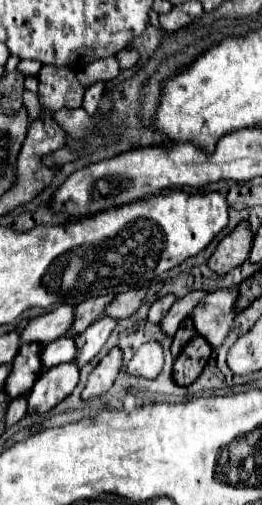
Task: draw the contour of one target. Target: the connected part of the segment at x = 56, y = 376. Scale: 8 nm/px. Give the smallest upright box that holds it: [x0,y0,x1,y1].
[26,363,78,415]

